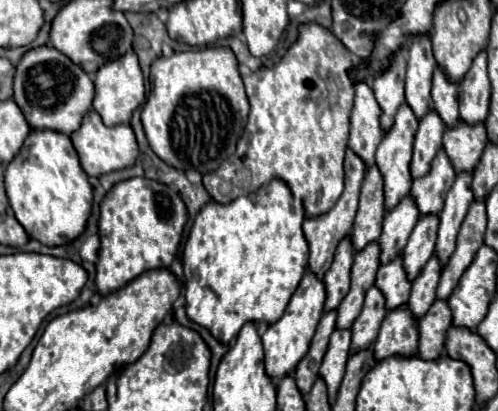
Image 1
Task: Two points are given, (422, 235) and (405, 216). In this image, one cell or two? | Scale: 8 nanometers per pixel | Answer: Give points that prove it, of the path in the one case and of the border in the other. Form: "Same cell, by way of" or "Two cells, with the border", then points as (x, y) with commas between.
Two cells, with the border (402, 254), (410, 238), (410, 233), (414, 230), (421, 214)

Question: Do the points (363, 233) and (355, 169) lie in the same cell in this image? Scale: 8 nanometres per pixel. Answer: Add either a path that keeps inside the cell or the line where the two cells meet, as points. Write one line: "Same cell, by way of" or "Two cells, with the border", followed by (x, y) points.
Two cells, with the border (351, 234), (354, 219), (356, 218), (357, 208), (359, 207), (359, 198), (362, 183), (364, 182), (367, 173), (367, 166)

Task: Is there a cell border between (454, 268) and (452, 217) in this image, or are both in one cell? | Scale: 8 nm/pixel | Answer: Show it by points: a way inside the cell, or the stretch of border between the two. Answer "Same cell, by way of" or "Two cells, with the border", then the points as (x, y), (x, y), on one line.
Two cells, with the border (443, 266), (455, 251), (462, 221), (470, 205), (475, 200)

